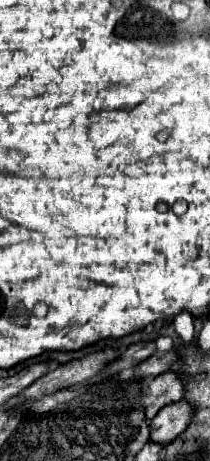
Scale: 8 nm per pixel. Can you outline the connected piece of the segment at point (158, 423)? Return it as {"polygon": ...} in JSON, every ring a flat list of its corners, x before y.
{"polygon":[[180,399,170,407,162,407,162,411,150,421,150,437,166,445,186,431,186,423,190,423,190,403,182,403]]}

